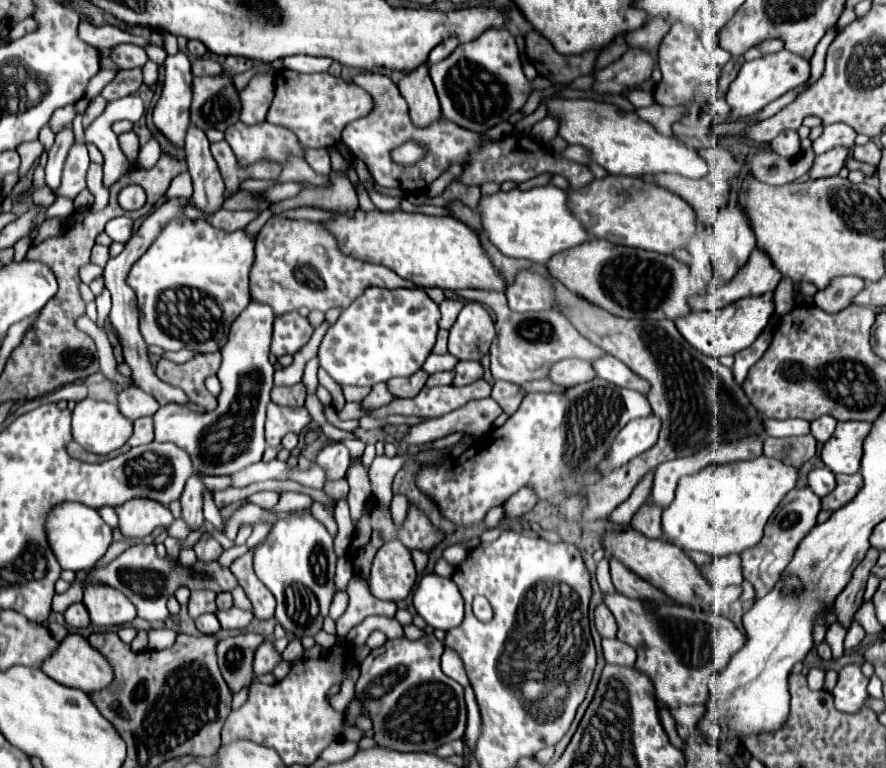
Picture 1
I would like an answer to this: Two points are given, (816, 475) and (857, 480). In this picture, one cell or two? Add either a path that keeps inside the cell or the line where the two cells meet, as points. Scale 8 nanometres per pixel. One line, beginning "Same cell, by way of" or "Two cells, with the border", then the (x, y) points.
Two cells, with the border (821, 498), (823, 498), (825, 495), (828, 495), (835, 488), (836, 474)

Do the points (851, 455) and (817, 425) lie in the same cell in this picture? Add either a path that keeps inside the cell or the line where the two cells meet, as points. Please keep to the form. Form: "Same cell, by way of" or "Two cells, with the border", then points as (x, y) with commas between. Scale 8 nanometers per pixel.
Two cells, with the border (822, 444), (825, 444), (833, 436), (833, 433), (835, 432), (838, 422)

